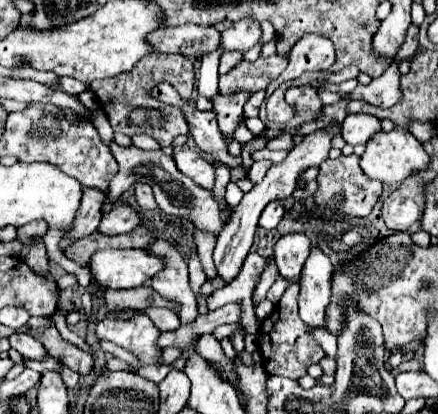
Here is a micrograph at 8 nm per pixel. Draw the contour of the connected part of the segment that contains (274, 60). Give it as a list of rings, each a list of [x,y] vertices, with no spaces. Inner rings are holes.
[[[272,55],[272,57],[258,57],[256,61],[242,59],[230,73],[220,75],[220,93],[238,93],[242,91],[264,91],[270,81],[274,81],[288,65],[288,57]]]

